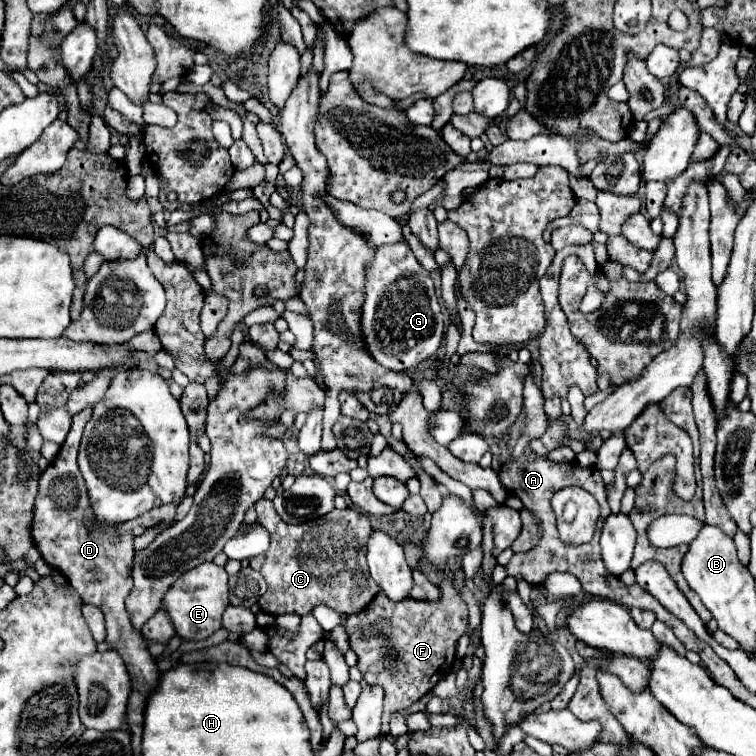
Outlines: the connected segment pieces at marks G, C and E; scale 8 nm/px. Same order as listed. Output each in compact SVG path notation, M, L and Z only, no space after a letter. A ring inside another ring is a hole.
M405 238L375 248L375 258L367 262L365 300L359 324L363 326L367 352L387 370L407 372L429 360L441 346L445 318L435 296L433 280Z
M261 498L255 504L261 526L271 534L267 554L249 560L249 566L261 572L267 580L267 594L259 600L259 608L279 616L295 612L311 614L317 604L325 604L343 616L363 612L379 592L375 580L367 574L365 546L371 532L369 518L353 508L333 510L331 514L303 522L299 526L285 524L273 508L273 502Z
M205 562L187 570L183 576L171 584L165 598L161 600L161 610L169 614L169 620L181 640L205 640L221 628L221 616L229 606L229 586L227 572L213 562Z

